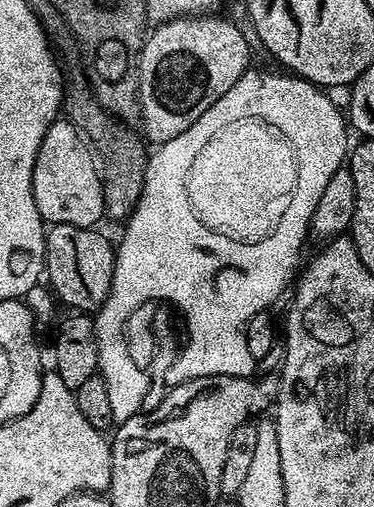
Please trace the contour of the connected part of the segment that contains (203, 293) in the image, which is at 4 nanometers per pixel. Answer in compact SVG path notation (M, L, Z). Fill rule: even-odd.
M249 68L238 80L238 84L234 84L234 88L230 88L230 92L226 92L226 96L222 96L210 108L206 108L206 112L202 112L202 116L198 116L198 120L194 120L194 124L190 124L190 128L186 128L186 132L182 132L178 136L174 136L174 140L166 140L159 143L149 153L148 163L145 166L145 178L141 188L141 196L133 207L131 214L126 219L128 227L124 230L124 235L120 238L120 246L115 247L116 263L114 264L114 276L110 284L110 292L106 296L106 300L101 304L100 309L95 311L94 321L96 323L96 339L98 340L98 360L100 365L98 367L99 377L103 378L106 384L106 392L110 395L110 409L114 411L114 423L119 424L130 420L136 414L141 413L144 402L144 397L150 394L153 389L149 382L144 382L144 374L140 374L140 370L136 370L136 366L132 366L132 358L128 358L128 350L124 350L124 338L120 338L120 330L124 330L124 318L128 318L128 314L132 314L132 306L136 306L136 302L144 302L146 300L159 300L164 298L172 298L172 302L180 302L180 306L184 306L184 314L188 314L188 326L192 326L192 342L188 342L188 350L184 350L184 358L180 358L180 362L176 362L176 366L172 366L172 370L168 370L168 378L172 378L172 387L176 386L179 382L188 382L192 378L201 378L202 376L226 376L229 374L231 378L247 378L253 377L256 369L256 361L250 356L250 348L246 348L246 332L250 320L254 320L254 316L265 313L276 301L280 298L280 293L289 286L293 281L294 275L297 273L300 262L300 249L304 246L304 241L310 238L310 231L312 229L312 217L318 208L318 200L322 196L322 191L326 189L326 183L330 180L330 176L334 176L334 172L338 172L345 165L346 159L350 154L350 145L348 146L348 134L350 135L350 126L346 121L346 114L343 109L340 110L332 103L331 93L325 92L321 87L315 86L312 82L307 82L305 78L298 78L288 72L279 72L280 74L271 74L268 70L256 70L256 68Z

